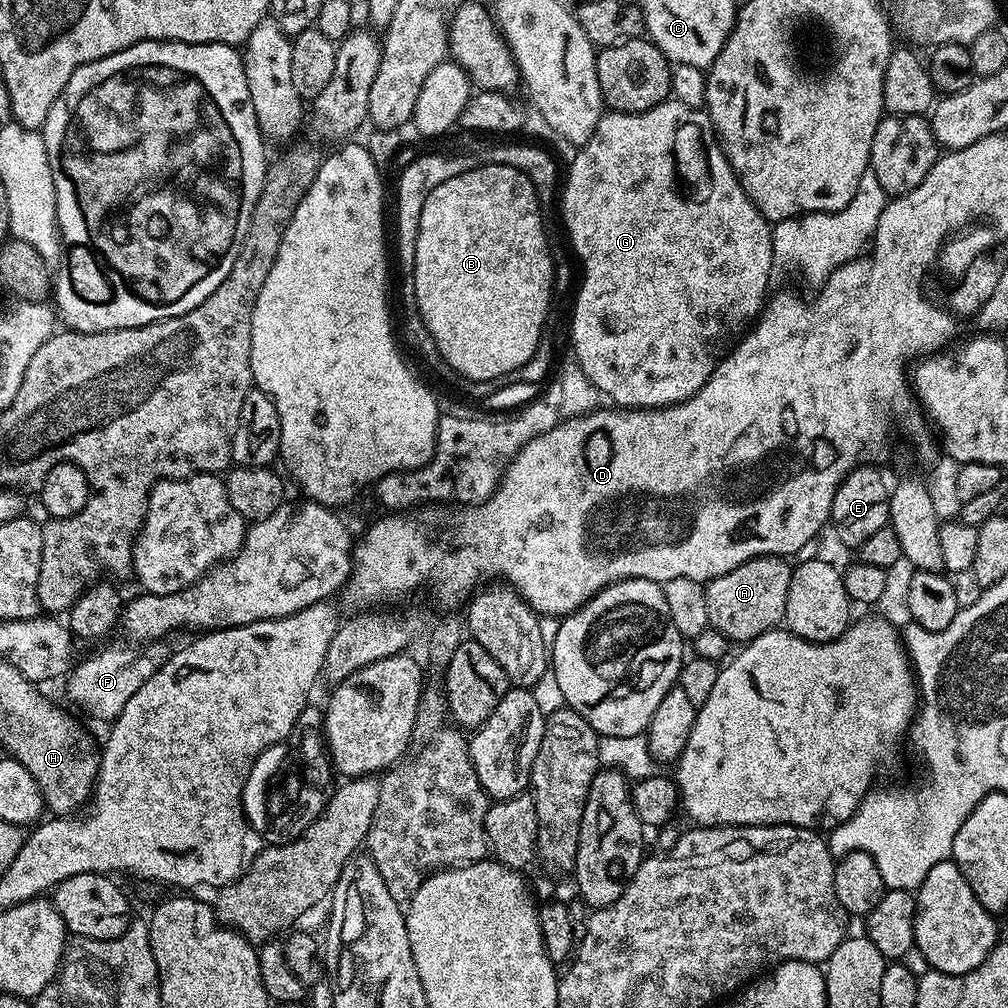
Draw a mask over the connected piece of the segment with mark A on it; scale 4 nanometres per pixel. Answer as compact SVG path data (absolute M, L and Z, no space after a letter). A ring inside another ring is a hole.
M759 556L753 560L742 562L742 566L730 570L718 578L707 581L704 584L704 589L706 590L706 610L710 614L709 625L717 628L723 636L728 637L732 642L736 642L736 640L747 642L773 631L784 618L786 590L790 590L792 569L793 565L783 556Z

